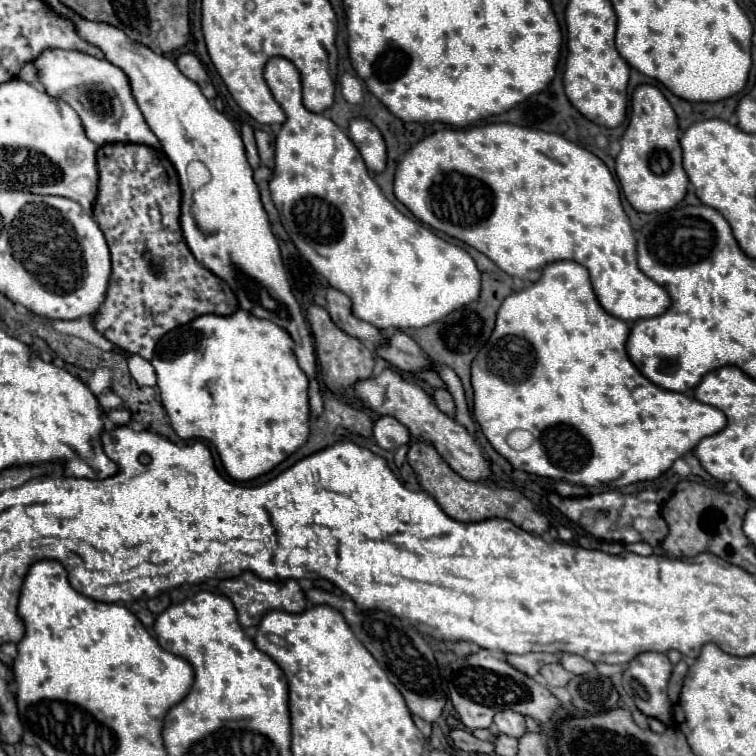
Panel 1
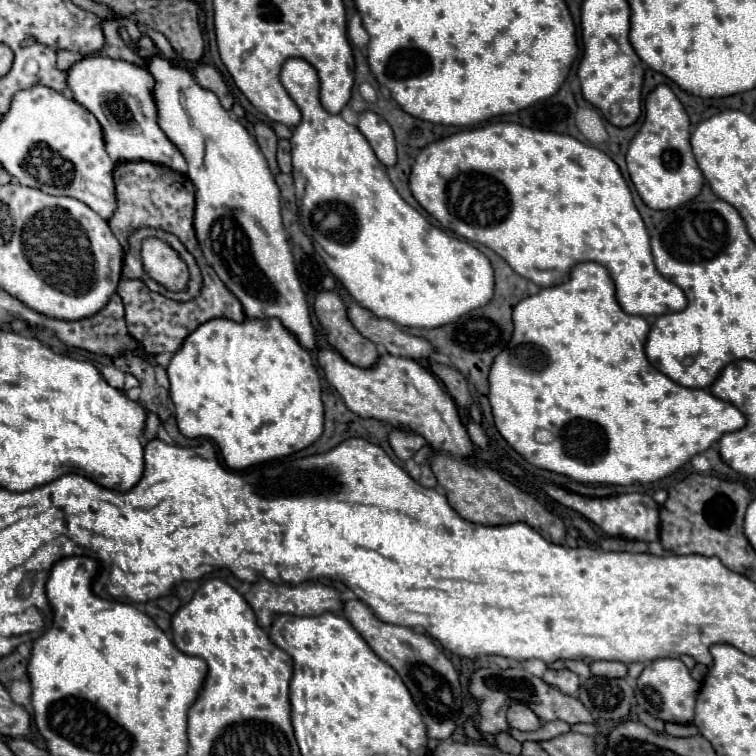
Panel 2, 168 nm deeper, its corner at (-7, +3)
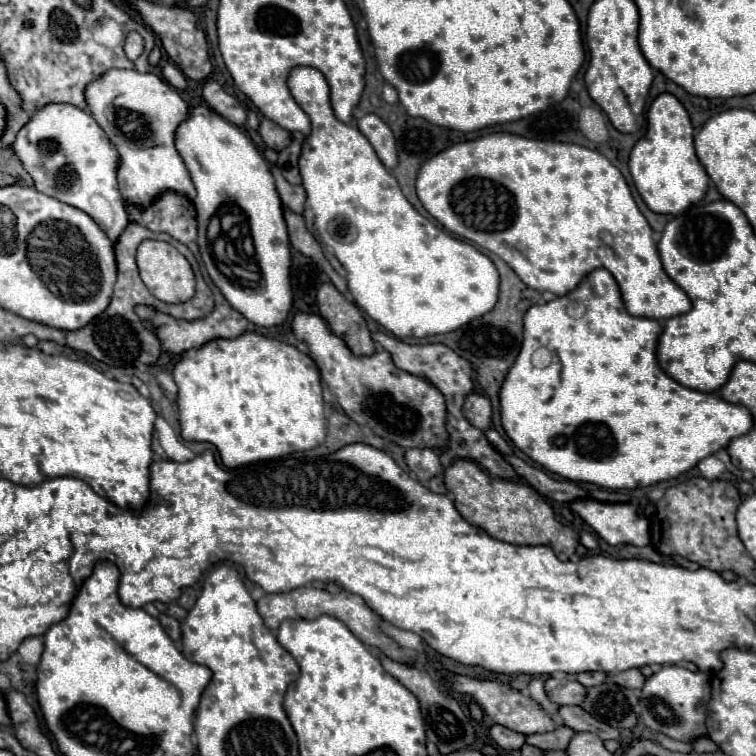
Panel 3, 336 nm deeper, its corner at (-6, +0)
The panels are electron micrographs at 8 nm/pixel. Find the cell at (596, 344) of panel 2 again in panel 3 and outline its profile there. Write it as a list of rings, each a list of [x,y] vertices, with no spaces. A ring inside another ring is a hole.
[[[597,268],[593,272],[589,272],[579,288],[575,292],[571,292],[571,296],[561,296],[555,298],[551,302],[545,304],[535,304],[525,312],[523,318],[523,344],[521,344],[521,352],[515,360],[515,364],[509,368],[501,390],[499,390],[499,402],[501,402],[501,424],[505,434],[509,436],[509,440],[521,450],[525,452],[531,460],[535,460],[537,464],[541,464],[545,470],[573,480],[573,482],[589,482],[589,484],[597,484],[609,490],[623,490],[623,488],[639,488],[639,486],[651,486],[659,482],[677,478],[679,474],[691,470],[699,460],[715,454],[717,450],[725,448],[733,438],[743,436],[751,430],[753,426],[753,418],[751,412],[739,404],[729,404],[723,398],[719,398],[717,394],[705,394],[699,390],[691,390],[681,386],[679,382],[675,382],[673,378],[669,378],[657,364],[657,356],[655,356],[655,348],[657,348],[657,338],[661,334],[661,324],[657,320],[649,320],[649,318],[635,318],[631,314],[627,314],[623,300],[621,300],[621,292],[619,286],[615,282],[615,278],[611,276],[609,270],[605,268]],[[545,346],[551,354],[553,354],[553,362],[547,368],[535,368],[531,364],[531,354]]]

